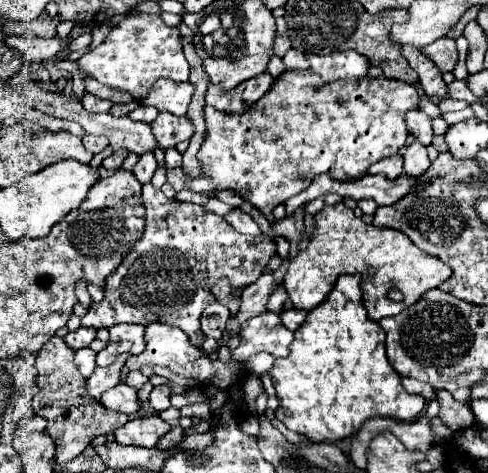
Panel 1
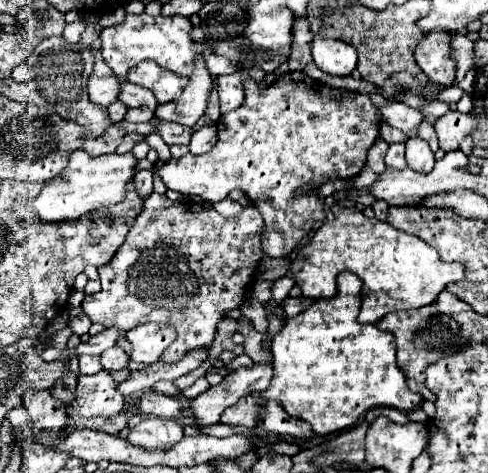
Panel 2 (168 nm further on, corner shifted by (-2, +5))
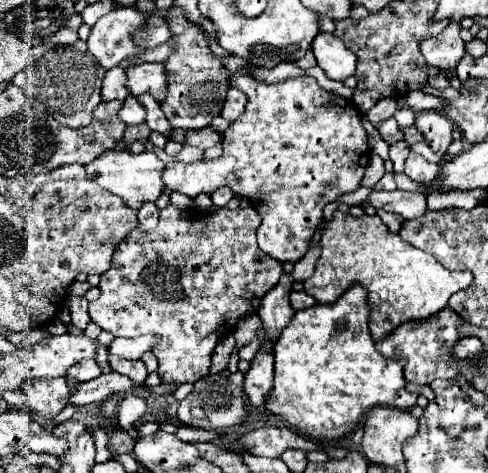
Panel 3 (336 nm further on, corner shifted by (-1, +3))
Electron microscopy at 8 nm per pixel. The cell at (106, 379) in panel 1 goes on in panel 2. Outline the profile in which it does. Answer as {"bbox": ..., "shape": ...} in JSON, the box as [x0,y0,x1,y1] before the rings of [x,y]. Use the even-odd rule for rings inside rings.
{"bbox":[67,371,123,419],"shape":[[[107,371],[81,375],[75,399],[67,407],[67,417],[103,417],[109,419],[123,409],[123,395],[115,391],[117,383]]]}

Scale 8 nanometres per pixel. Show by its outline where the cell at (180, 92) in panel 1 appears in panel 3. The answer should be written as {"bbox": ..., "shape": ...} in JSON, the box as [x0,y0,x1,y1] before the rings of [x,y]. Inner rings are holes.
{"bbox":[126,63,168,103],"shape":[[[142,63],[134,67],[126,67],[128,75],[128,89],[132,95],[142,95],[142,93],[152,93],[152,97],[162,103],[168,95],[168,85],[166,85],[166,71],[162,63]]]}

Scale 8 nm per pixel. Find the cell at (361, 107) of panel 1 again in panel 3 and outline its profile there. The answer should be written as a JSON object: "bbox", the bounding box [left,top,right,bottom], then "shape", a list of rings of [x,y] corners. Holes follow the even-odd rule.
{"bbox":[162,71,370,261],"shape":[[[246,71],[232,75],[230,85],[240,89],[246,97],[246,111],[230,123],[222,133],[222,157],[214,161],[196,163],[168,163],[162,171],[164,185],[170,191],[178,191],[186,197],[200,193],[212,195],[220,187],[230,187],[234,195],[250,199],[250,205],[260,213],[262,225],[258,227],[258,247],[278,261],[300,261],[308,251],[308,241],[314,231],[322,225],[322,209],[336,201],[340,195],[356,191],[364,177],[364,169],[370,161],[368,135],[362,127],[362,113],[352,105],[350,99],[342,99],[334,93],[324,91],[312,77],[286,79],[274,85],[252,79]]]}

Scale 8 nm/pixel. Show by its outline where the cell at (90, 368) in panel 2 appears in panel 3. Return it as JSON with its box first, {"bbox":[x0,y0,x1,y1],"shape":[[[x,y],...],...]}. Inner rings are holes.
{"bbox":[68,359,102,383],"shape":[[[84,359],[84,361],[80,361],[78,365],[74,365],[74,367],[68,371],[68,375],[72,375],[74,379],[78,379],[80,383],[98,377],[100,373],[102,373],[102,371],[100,371],[96,359]]]}

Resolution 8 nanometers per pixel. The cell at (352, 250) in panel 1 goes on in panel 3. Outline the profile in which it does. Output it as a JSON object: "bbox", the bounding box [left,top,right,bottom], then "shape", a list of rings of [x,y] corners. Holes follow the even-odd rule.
{"bbox":[304,211,472,341],"shape":[[[334,211],[332,221],[324,227],[320,239],[320,257],[316,271],[304,281],[304,291],[318,303],[334,303],[352,281],[368,291],[370,323],[368,329],[374,341],[384,339],[404,321],[426,319],[442,311],[452,293],[472,285],[470,271],[448,271],[436,257],[404,243],[398,233],[392,233],[378,215],[354,217]]]}

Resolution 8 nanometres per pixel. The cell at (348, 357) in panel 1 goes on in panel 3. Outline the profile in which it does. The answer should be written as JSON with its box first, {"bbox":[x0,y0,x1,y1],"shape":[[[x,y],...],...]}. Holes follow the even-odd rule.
{"bbox":[266,285,416,439],"shape":[[[350,285],[348,291],[332,305],[314,305],[296,311],[290,325],[278,337],[274,345],[274,389],[270,399],[266,399],[266,409],[298,429],[302,435],[312,439],[340,439],[354,427],[364,413],[376,405],[412,409],[416,405],[416,393],[404,391],[402,359],[388,359],[380,355],[374,347],[374,339],[368,331],[370,309],[366,305],[366,289],[360,285]]]}

